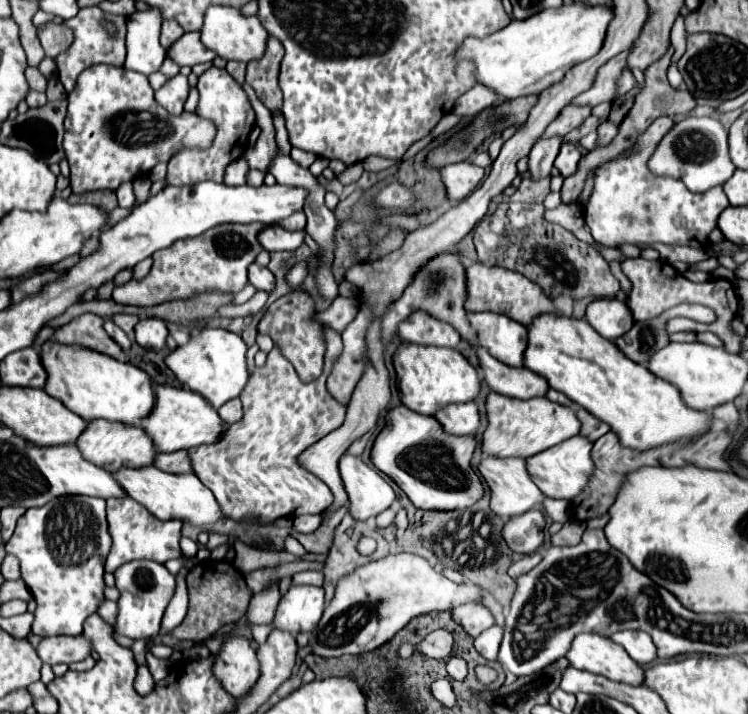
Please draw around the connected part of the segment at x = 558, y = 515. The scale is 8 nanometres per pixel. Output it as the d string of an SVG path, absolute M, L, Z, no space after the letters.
M543 499L543 507L547 511L547 515L555 521L555 523L565 523L569 519L569 501L565 499Z

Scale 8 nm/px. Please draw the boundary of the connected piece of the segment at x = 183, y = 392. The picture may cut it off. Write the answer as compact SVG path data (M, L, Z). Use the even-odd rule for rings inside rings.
M153 385L153 391L155 391L155 405L149 417L141 421L141 427L155 441L155 447L161 453L191 449L203 443L213 443L217 441L217 437L221 437L221 433L225 433L225 427L229 427L227 423L221 421L217 411L201 395L189 389Z

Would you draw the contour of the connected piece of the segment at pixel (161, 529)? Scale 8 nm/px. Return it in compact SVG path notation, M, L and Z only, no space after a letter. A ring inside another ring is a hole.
M113 497L107 501L107 521L109 521L109 533L113 537L113 549L107 557L105 571L115 573L121 565L129 561L157 561L157 563L167 563L169 559L181 559L185 557L179 549L179 539L181 539L181 521L171 519L171 521L161 521L153 517L143 505L129 497Z

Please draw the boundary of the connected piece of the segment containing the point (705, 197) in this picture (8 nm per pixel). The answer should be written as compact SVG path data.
M659 117L653 121L653 125L637 139L639 153L631 157L621 157L615 161L609 161L609 165L603 165L599 173L595 173L595 189L593 195L585 207L585 221L589 223L591 235L597 243L607 247L619 247L623 243L633 245L653 245L653 243L667 243L667 245L707 245L709 233L717 227L717 219L723 213L723 209L729 205L727 195L723 193L723 187L713 187L711 191L703 193L691 193L683 181L673 177L661 177L653 175L647 167L649 157L653 155L659 141L669 133L673 127L673 121L669 117Z

